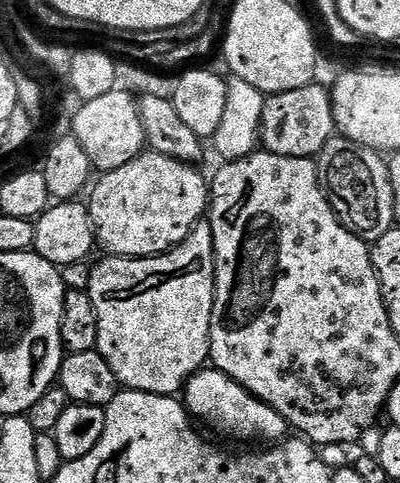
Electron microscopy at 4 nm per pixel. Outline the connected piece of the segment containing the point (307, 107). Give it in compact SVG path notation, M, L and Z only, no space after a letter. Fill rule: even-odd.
M320 82L270 95L262 108L259 144L262 149L280 156L316 157L328 140L334 139L331 119L331 92Z

